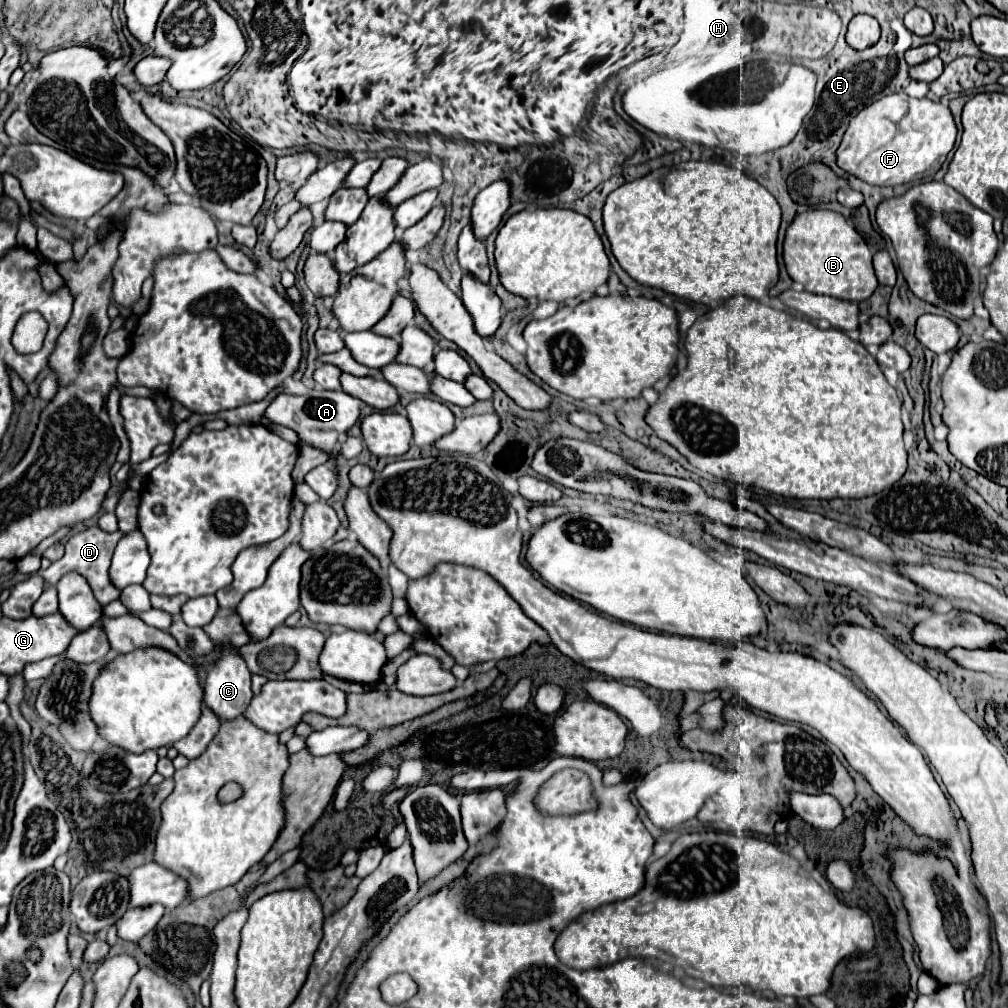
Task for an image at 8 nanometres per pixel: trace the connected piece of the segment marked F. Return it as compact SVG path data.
M892 94L872 102L870 106L860 110L860 114L856 114L836 150L836 164L844 172L872 186L900 186L934 174L940 168L940 162L946 158L946 154L954 148L954 142L956 142L956 124L946 106L942 106L940 102L932 102L928 98L918 100L910 98L908 94Z

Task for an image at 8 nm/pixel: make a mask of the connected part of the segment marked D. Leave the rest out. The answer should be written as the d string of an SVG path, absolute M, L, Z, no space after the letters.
M92 526L92 528L84 530L84 532L72 534L72 536L68 538L68 542L66 542L66 552L64 552L64 556L62 556L60 560L52 562L50 568L38 570L36 574L44 580L46 586L56 586L56 582L58 582L64 574L76 572L76 574L80 574L80 576L84 576L84 578L88 580L88 584L92 586L94 598L104 606L104 604L108 604L108 602L112 602L112 600L116 600L116 598L120 596L120 590L116 590L116 588L110 584L110 578L108 578L110 558L112 558L112 552L114 552L114 548L116 548L116 544L118 544L120 538L122 538L122 532L120 532L120 530L114 532L114 534L106 534L106 532L102 532L98 526Z

